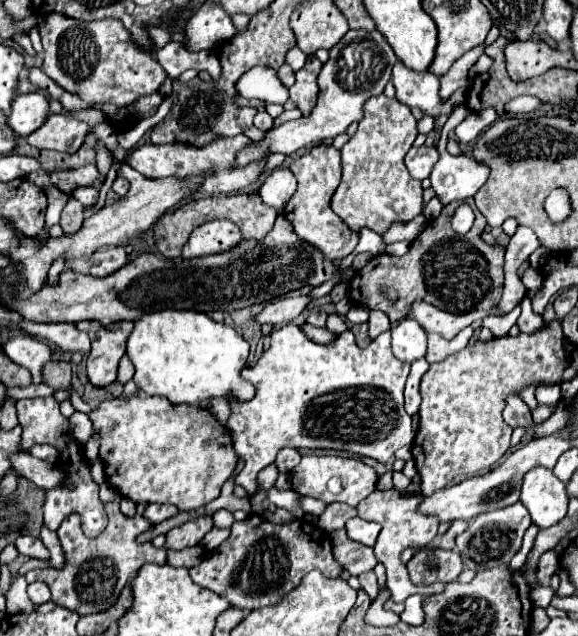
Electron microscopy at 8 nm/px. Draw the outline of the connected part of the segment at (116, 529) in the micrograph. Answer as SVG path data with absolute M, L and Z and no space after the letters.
M108 502L106 512L108 512L110 522L108 522L106 530L102 534L98 534L96 538L86 538L80 528L80 516L70 514L58 528L58 538L60 538L62 550L66 554L66 568L62 568L62 570L36 568L26 574L28 584L32 584L36 580L48 584L48 588L52 590L52 600L62 608L78 612L80 616L98 614L98 612L112 608L116 604L120 592L124 590L128 576L132 572L140 570L144 564L148 564L148 562L166 564L164 548L154 548L150 542L146 542L146 544L136 542L138 534L152 528L144 516L136 514L134 518L126 518L120 512L118 502Z

